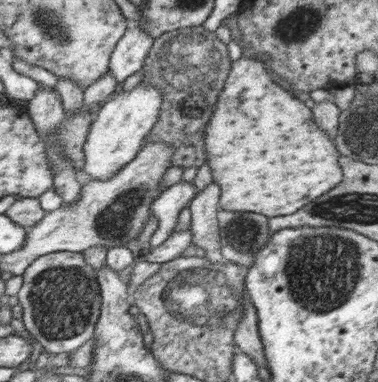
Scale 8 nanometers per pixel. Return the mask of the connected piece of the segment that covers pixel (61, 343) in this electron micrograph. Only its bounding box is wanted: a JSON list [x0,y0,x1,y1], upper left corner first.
[18,251,102,355]

